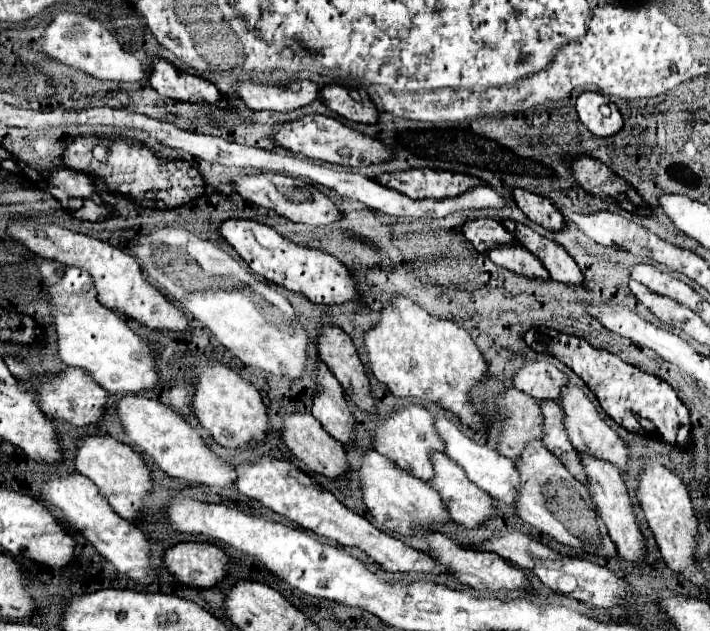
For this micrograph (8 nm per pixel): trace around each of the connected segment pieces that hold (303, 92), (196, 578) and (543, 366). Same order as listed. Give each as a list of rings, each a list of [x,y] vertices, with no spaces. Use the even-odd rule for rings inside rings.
[[[304,79],[288,83],[284,87],[264,87],[250,81],[238,85],[238,97],[250,109],[270,109],[278,113],[288,113],[304,105],[310,105],[318,99],[318,93],[320,87]]]
[[[180,543],[164,553],[166,567],[188,587],[214,587],[228,571],[232,557],[212,543]]]
[[[528,361],[514,375],[514,387],[528,393],[536,401],[558,401],[558,395],[566,383],[568,377],[548,361]]]

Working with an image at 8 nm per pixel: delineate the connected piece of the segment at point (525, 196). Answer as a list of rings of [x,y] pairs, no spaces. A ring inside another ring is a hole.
[[[516,189],[514,191],[514,199],[516,199],[518,207],[526,213],[526,217],[530,221],[542,225],[544,229],[562,231],[566,227],[562,211],[558,211],[558,207],[550,199],[544,199],[540,195],[528,193],[524,189]]]

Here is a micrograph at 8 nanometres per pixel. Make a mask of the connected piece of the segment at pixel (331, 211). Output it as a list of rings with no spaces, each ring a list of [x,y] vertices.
[[[282,173],[244,175],[244,177],[236,179],[232,185],[234,185],[234,189],[238,189],[238,193],[244,199],[248,199],[260,207],[266,207],[266,209],[270,209],[270,211],[278,213],[280,217],[286,217],[294,223],[324,227],[324,225],[330,225],[330,223],[342,219],[342,211],[322,191],[318,191],[314,185],[304,183],[302,179],[296,179],[296,177],[288,177]]]

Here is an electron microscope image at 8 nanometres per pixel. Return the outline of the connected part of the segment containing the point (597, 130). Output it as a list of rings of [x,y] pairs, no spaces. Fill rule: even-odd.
[[[582,93],[576,99],[576,111],[580,121],[596,135],[596,137],[610,137],[616,135],[622,125],[622,113],[618,107],[604,95],[600,93]]]

